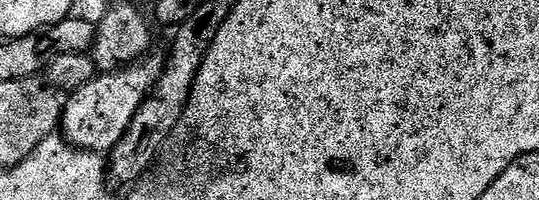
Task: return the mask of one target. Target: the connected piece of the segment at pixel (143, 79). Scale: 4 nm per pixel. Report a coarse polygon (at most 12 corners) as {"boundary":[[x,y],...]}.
{"boundary":[[164,58],[99,73],[63,105],[62,136],[110,154]]}

